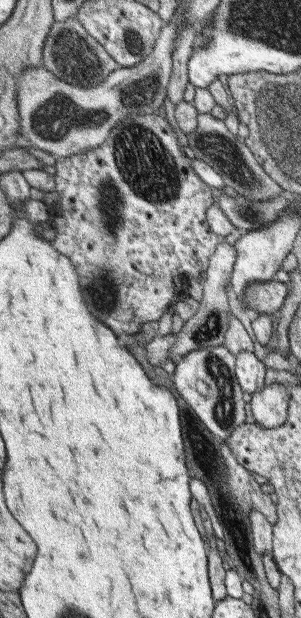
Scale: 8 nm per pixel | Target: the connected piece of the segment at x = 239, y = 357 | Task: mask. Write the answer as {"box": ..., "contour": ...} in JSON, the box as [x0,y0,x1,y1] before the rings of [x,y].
{"box":[234,351,266,393],"contour":[[[240,351],[235,355],[234,377],[243,393],[254,393],[261,390],[264,385],[266,369],[262,361],[250,351]]]}

